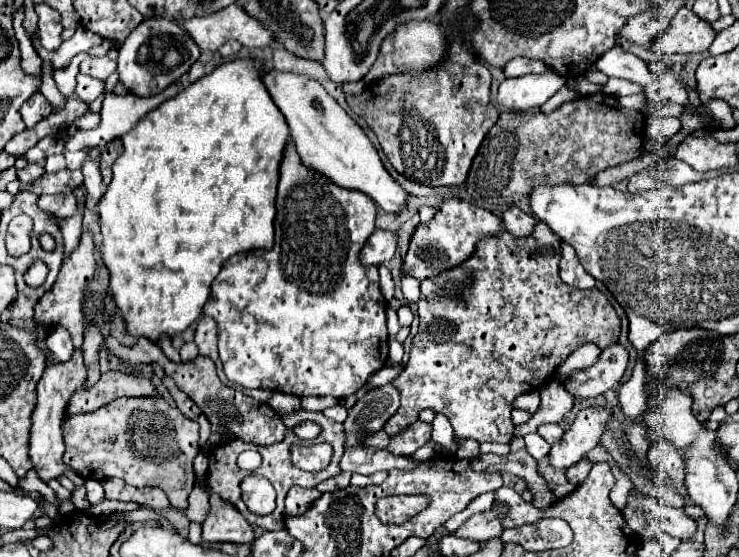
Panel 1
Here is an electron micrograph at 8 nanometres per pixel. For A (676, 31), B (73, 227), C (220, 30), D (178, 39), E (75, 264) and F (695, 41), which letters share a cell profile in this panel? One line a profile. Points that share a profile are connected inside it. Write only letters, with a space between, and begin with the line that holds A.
A F
B
C
D
E

